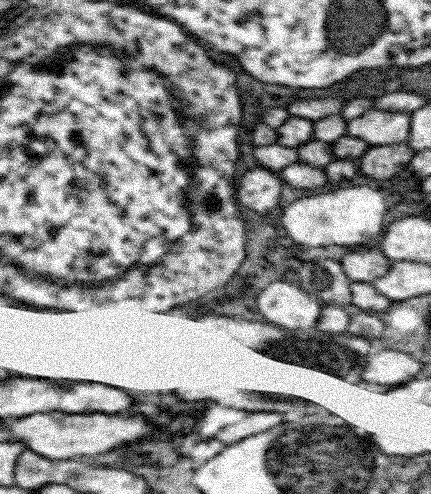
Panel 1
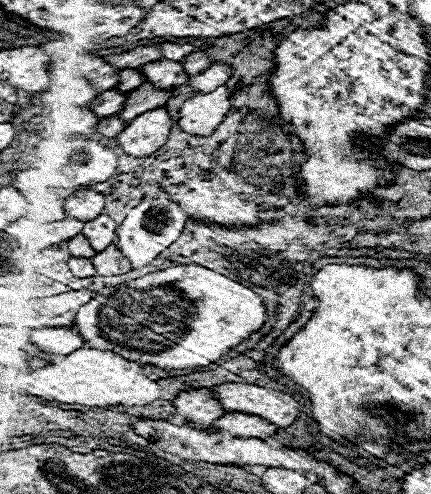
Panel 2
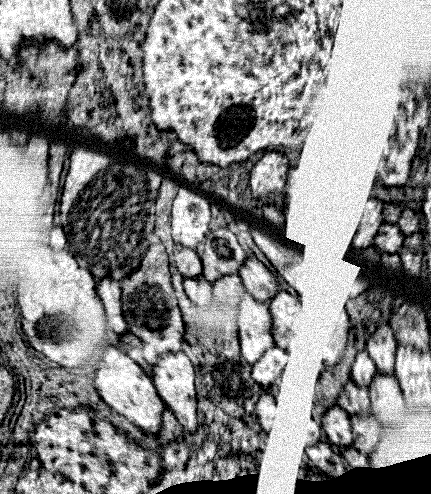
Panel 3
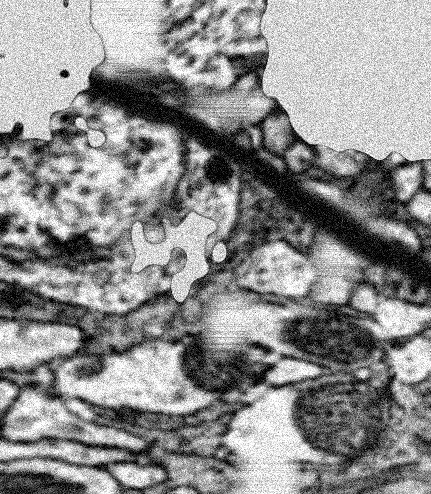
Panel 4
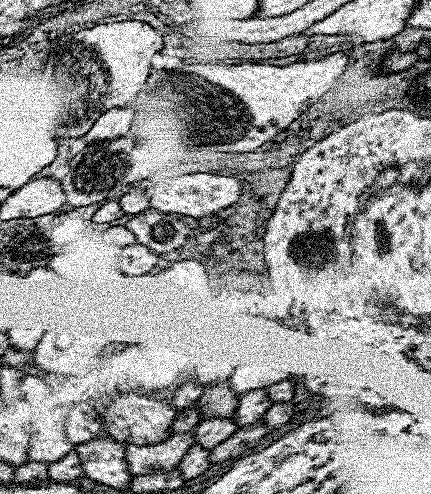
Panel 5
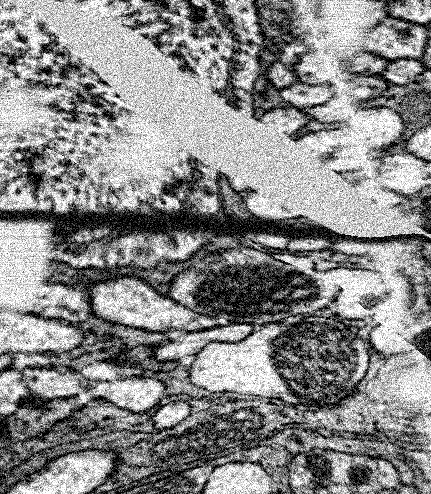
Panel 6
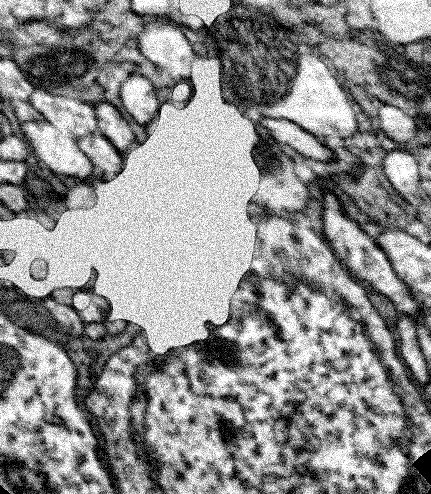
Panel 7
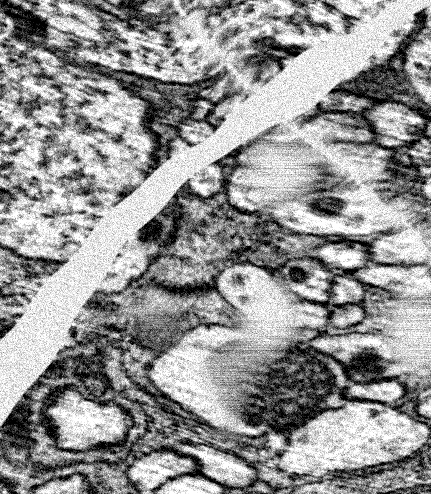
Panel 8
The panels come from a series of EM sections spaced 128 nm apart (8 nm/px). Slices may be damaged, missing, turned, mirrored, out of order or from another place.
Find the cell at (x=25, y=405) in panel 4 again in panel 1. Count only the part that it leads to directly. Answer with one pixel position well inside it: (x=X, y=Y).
(x=33, y=471)

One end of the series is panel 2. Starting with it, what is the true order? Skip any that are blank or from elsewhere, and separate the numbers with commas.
2, 8, 3, 5, 4, 1, 7, 6

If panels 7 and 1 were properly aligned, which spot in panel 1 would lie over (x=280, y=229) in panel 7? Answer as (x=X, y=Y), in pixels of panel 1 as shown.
(x=185, y=302)

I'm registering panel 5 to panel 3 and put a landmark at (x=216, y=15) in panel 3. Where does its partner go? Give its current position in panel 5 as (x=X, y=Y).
(x=418, y=189)

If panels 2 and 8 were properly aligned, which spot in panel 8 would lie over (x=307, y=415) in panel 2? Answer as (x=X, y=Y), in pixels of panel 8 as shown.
(x=132, y=479)

